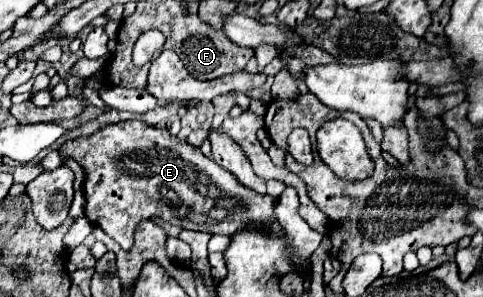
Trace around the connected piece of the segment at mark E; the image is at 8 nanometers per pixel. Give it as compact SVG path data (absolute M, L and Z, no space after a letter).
M137 119L123 121L117 125L109 125L91 137L81 137L77 141L63 143L59 155L61 161L65 161L67 157L75 159L85 173L85 181L83 181L85 217L93 225L101 227L109 237L113 237L125 251L131 249L135 225L141 219L155 219L155 217L171 225L179 225L181 229L193 229L211 235L219 233L231 237L243 231L245 227L263 229L277 237L283 235L283 229L273 213L275 209L273 197L257 195L255 191L241 187L241 183L237 183L237 179L229 175L229 171L221 169L213 159L205 157L201 149L191 147L187 141L181 141L179 137L173 137L167 129L149 127L147 123Z

